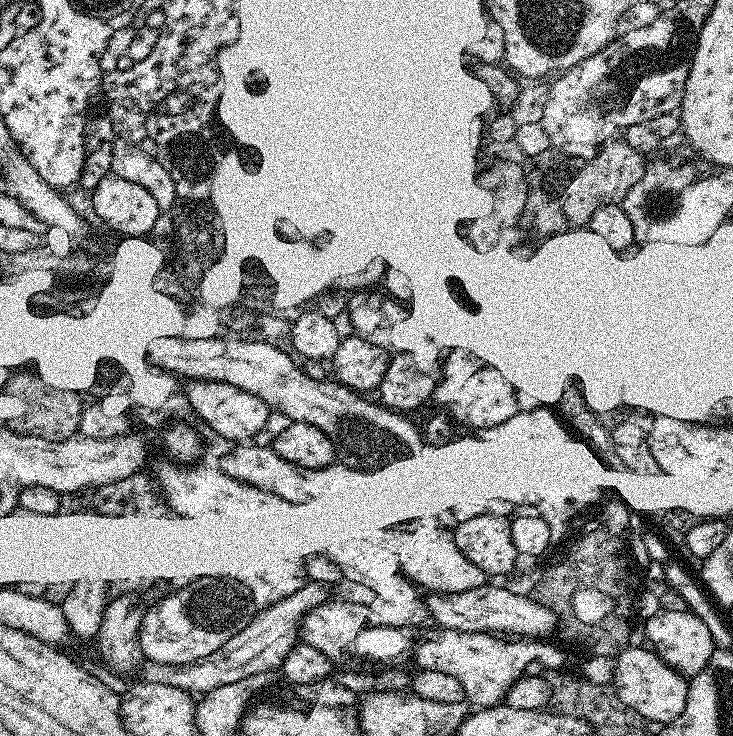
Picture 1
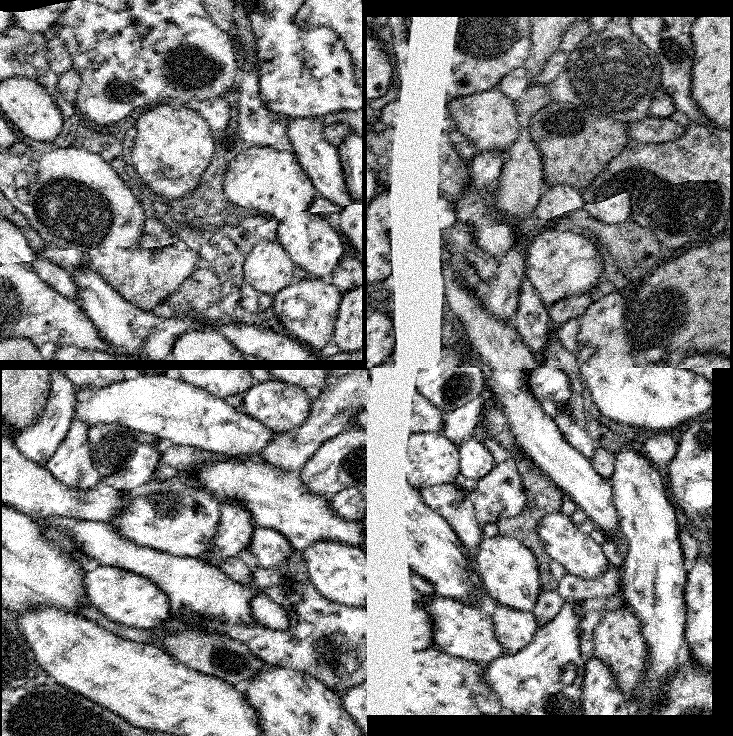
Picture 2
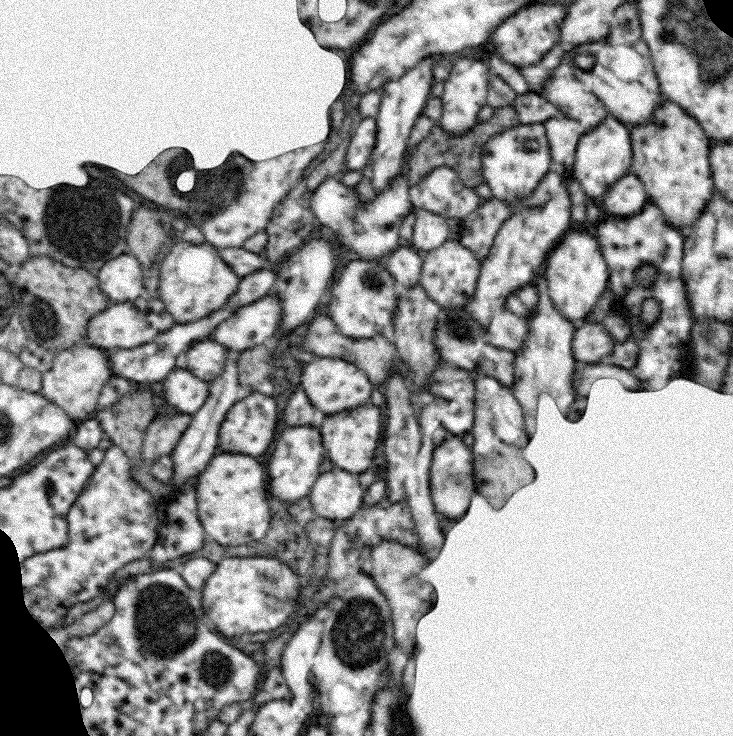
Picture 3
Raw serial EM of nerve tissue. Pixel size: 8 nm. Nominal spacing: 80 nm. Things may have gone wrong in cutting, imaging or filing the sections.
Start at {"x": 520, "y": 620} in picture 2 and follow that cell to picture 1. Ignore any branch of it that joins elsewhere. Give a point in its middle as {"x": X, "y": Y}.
{"x": 531, "y": 692}

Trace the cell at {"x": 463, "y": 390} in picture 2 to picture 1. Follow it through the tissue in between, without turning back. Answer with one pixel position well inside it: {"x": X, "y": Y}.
{"x": 483, "y": 399}

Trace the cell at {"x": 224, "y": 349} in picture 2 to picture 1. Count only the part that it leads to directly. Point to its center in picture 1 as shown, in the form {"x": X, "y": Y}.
{"x": 237, "y": 414}

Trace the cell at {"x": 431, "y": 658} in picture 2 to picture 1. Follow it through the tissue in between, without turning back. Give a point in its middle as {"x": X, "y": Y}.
{"x": 400, "y": 725}

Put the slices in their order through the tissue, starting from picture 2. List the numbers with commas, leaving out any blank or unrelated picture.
2, 3, 1

